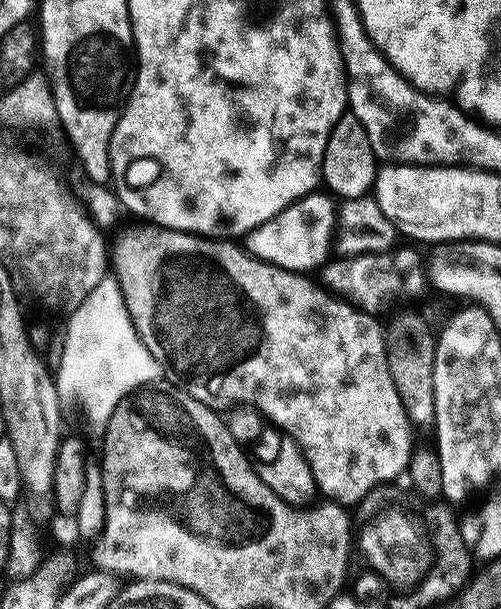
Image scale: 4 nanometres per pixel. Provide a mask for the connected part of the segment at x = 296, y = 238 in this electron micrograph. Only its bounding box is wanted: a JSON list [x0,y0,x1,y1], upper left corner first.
[245,193,336,272]

